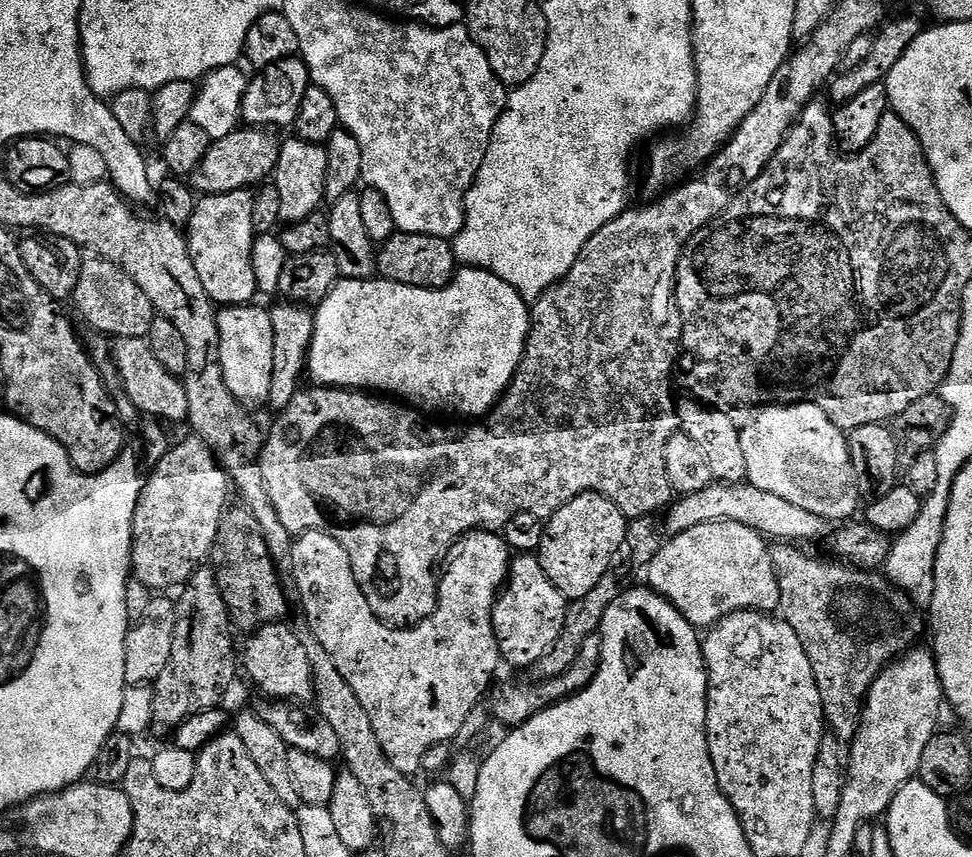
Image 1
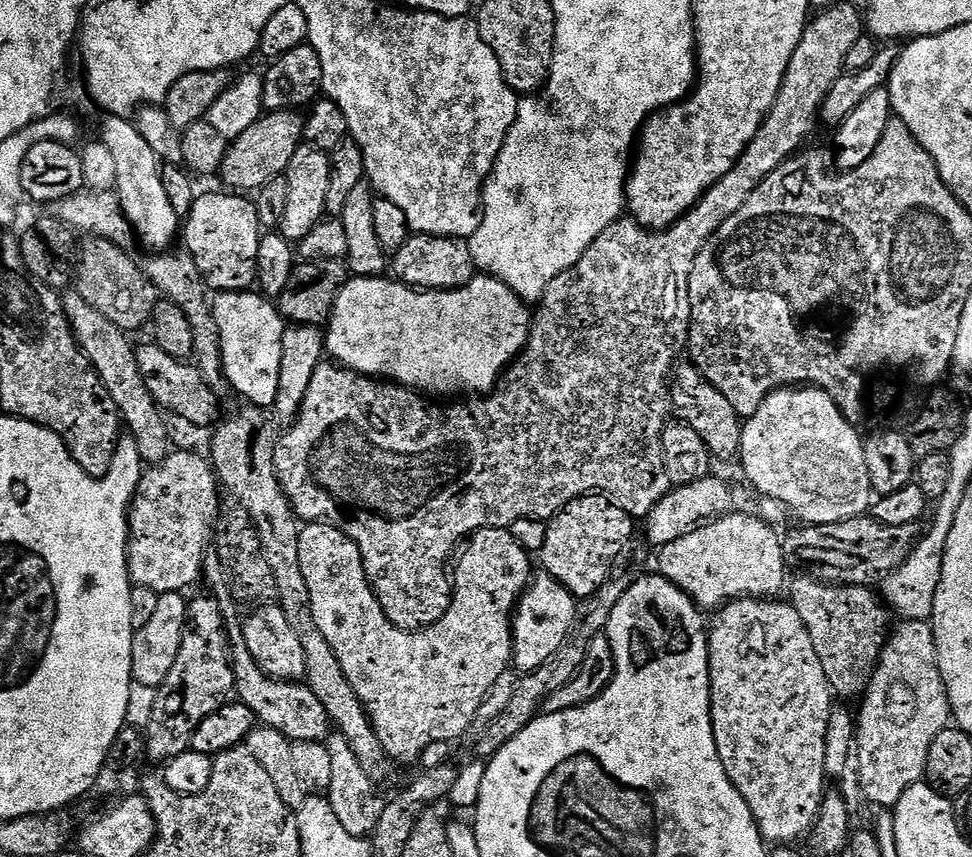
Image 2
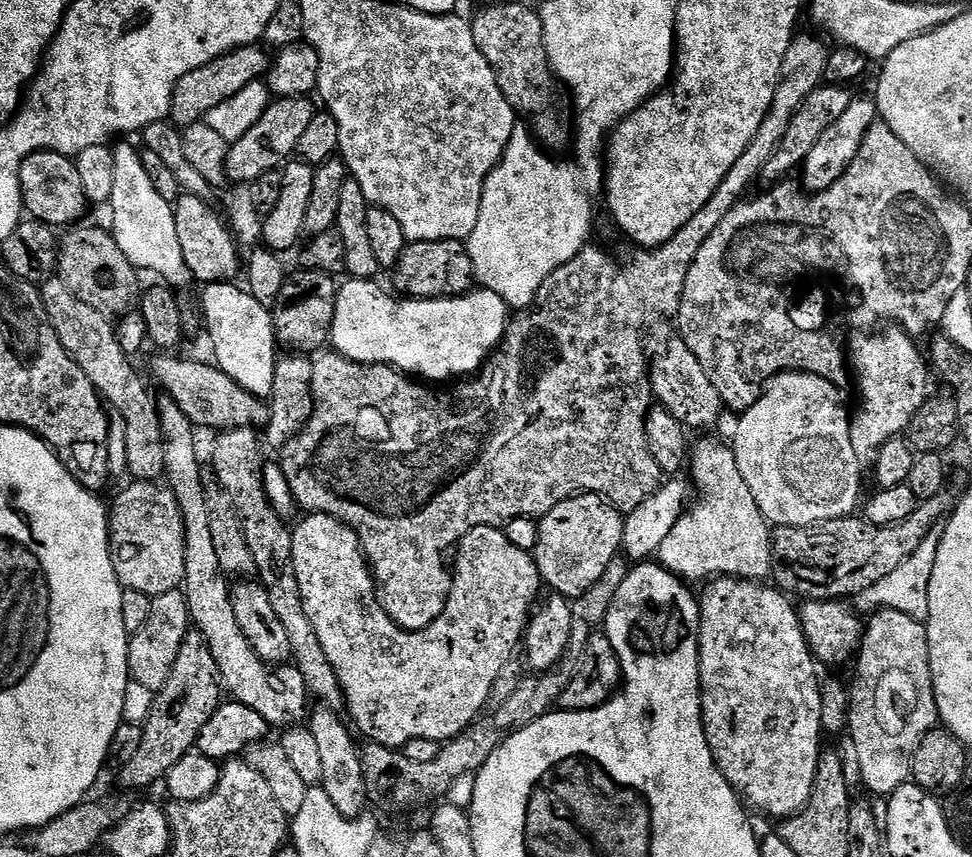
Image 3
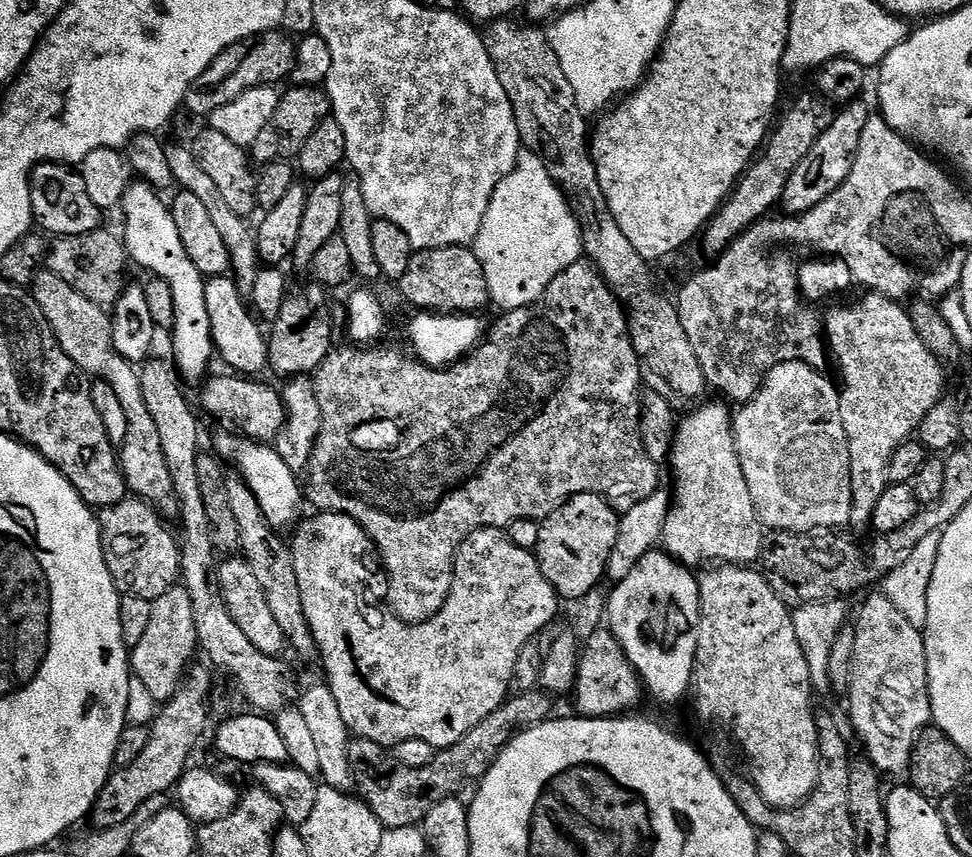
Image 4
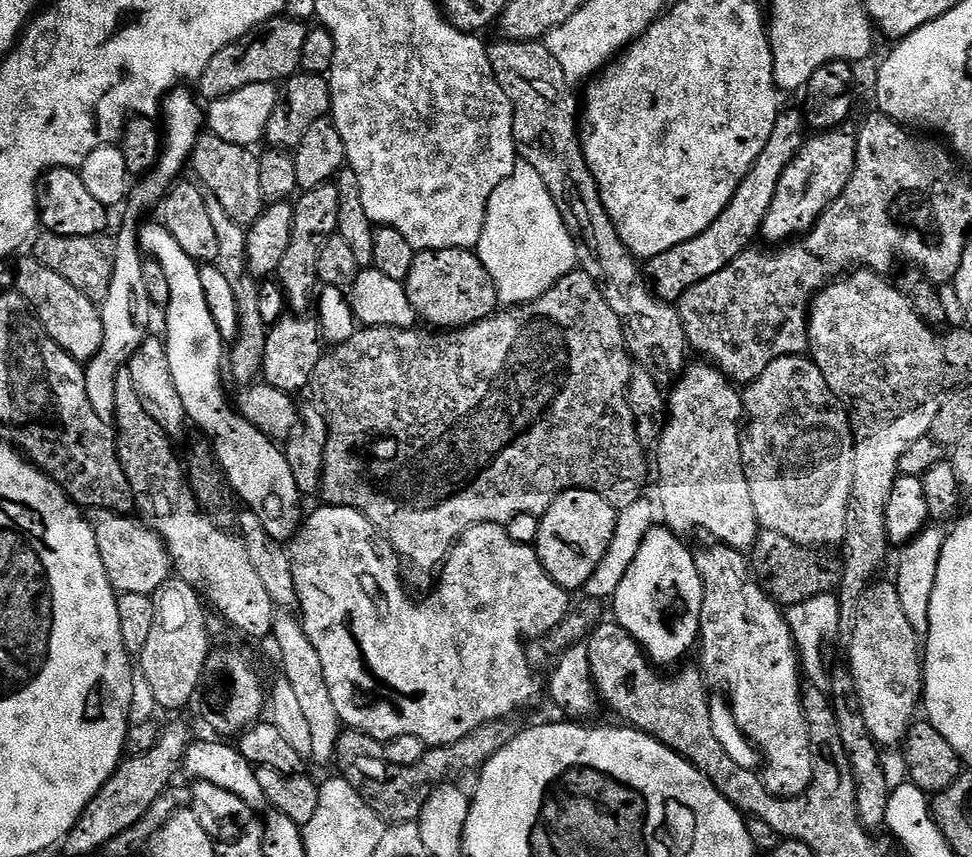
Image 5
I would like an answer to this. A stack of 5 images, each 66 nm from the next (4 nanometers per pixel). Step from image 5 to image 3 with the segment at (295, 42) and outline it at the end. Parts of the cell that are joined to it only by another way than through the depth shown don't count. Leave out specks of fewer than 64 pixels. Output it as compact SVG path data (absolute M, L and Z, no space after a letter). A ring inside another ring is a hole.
M247 44L245 48L235 48L225 56L218 57L214 62L202 66L198 70L190 70L186 78L176 83L172 95L171 123L180 130L185 130L191 124L196 124L207 117L208 112L216 106L221 106L228 98L234 97L240 90L244 90L248 83L254 83L267 77L270 67L270 56L263 52L263 47Z

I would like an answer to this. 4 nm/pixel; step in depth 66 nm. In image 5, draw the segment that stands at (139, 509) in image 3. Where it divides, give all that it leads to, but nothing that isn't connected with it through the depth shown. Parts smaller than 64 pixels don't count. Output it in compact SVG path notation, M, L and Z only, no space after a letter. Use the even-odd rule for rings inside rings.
M93 508L87 513L87 517L90 534L94 542L98 542L98 558L102 558L102 566L106 566L106 578L110 578L110 586L116 593L152 597L158 586L165 584L173 575L168 547L143 519L105 508Z

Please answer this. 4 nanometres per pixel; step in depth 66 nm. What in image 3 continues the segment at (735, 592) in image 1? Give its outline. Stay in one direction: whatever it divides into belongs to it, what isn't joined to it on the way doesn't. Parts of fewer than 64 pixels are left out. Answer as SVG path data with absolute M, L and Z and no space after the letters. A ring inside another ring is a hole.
M716 440L702 441L691 449L691 468L696 505L684 512L663 539L658 551L660 567L685 582L708 582L713 578L767 581L772 570L772 532L738 470L731 447Z

